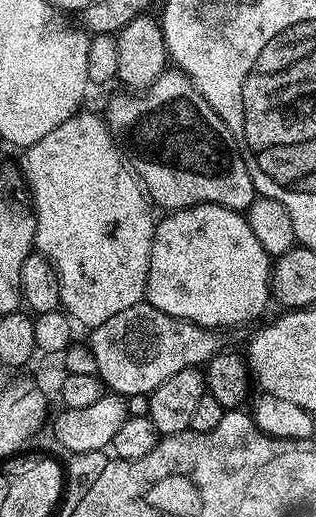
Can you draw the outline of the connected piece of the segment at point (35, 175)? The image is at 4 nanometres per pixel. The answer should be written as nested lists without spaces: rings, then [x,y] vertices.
[[[77,112],[61,127],[53,127],[49,135],[22,150],[21,156],[35,214],[35,249],[55,268],[61,305],[72,322],[94,327],[144,300],[157,221],[154,216],[151,218],[152,206],[144,186],[129,168],[110,124],[87,112]]]

